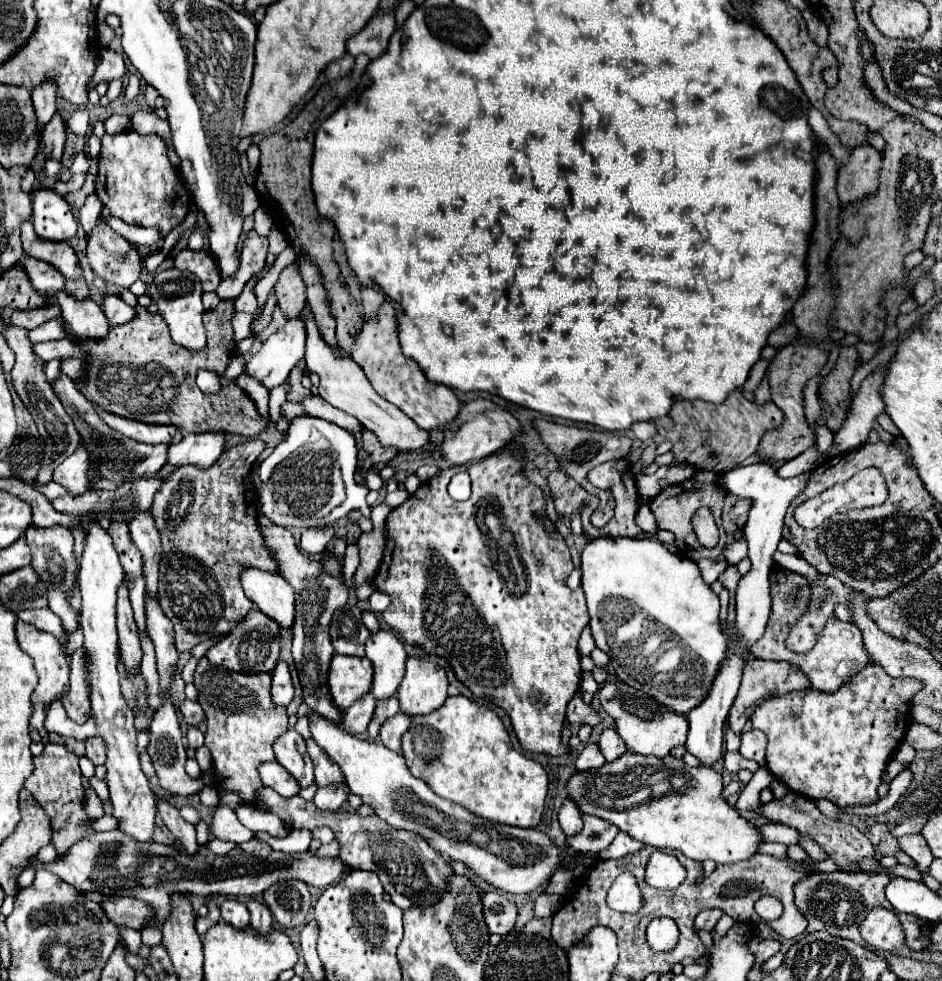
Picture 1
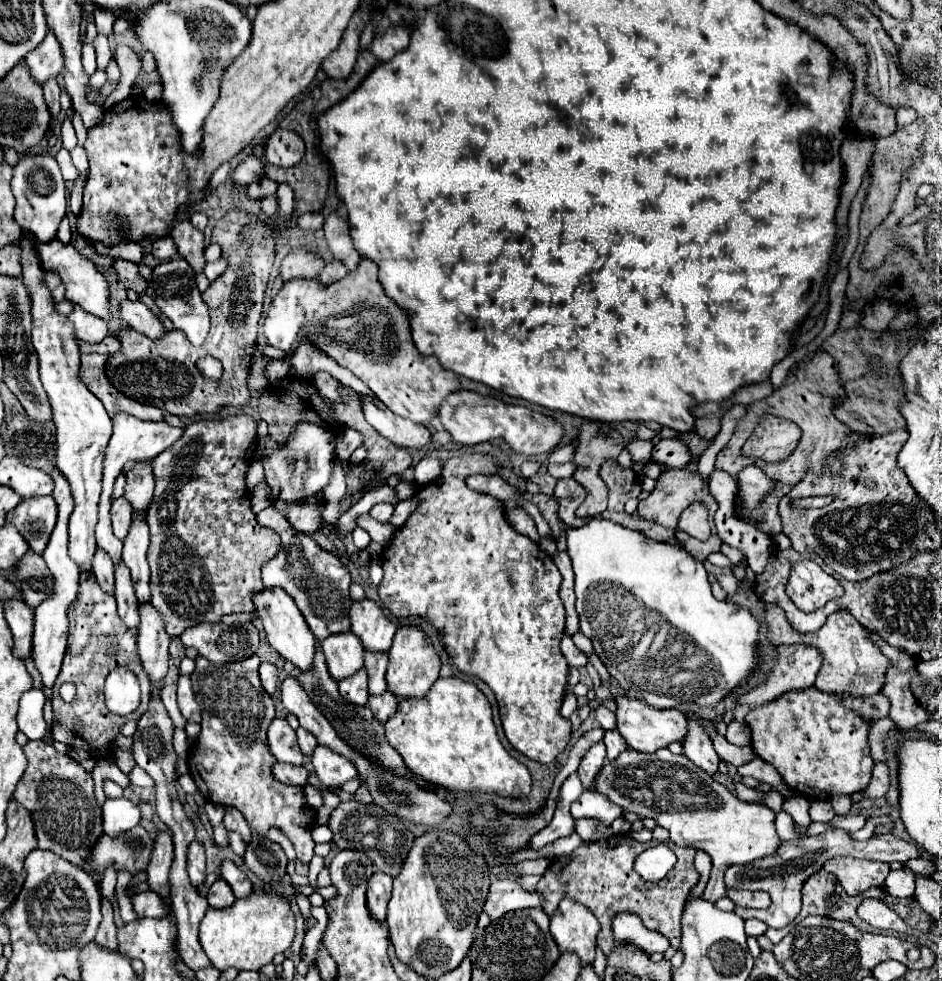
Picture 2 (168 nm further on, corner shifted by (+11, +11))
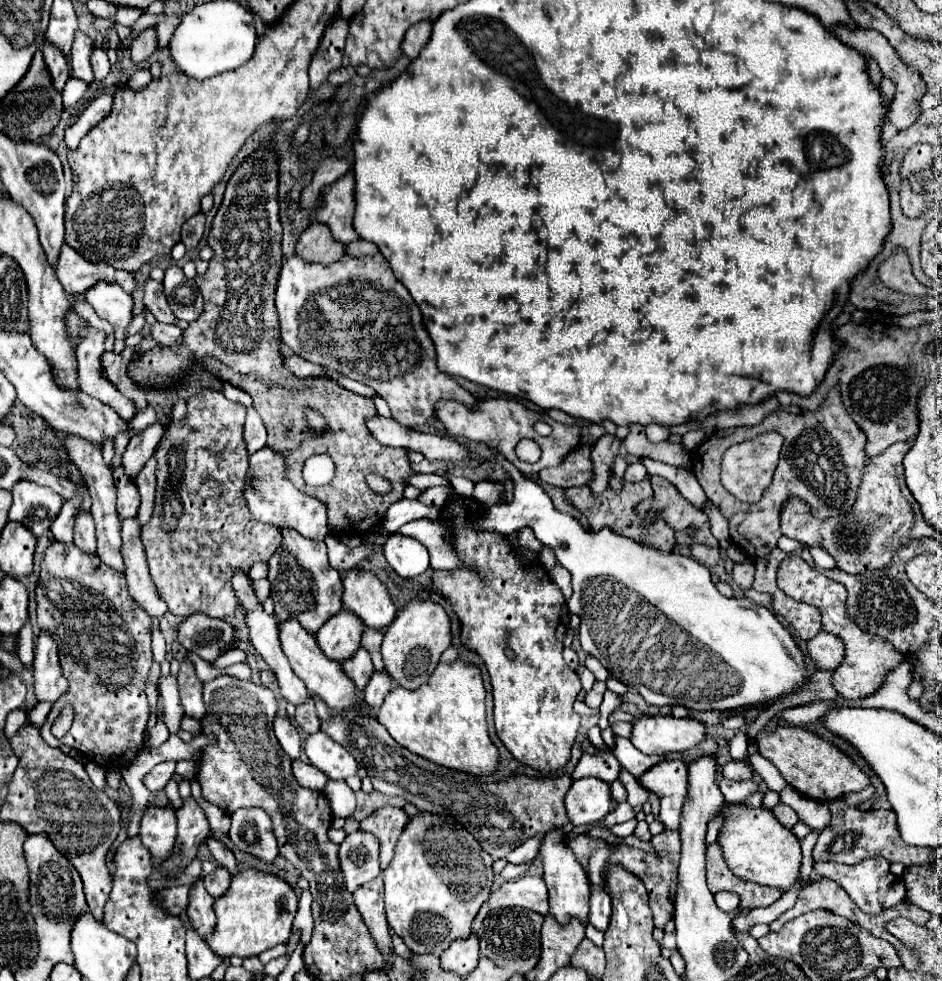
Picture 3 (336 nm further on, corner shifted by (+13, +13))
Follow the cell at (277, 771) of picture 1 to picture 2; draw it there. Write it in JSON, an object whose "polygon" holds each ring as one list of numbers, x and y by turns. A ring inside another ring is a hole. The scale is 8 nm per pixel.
{"polygon":[[276,762,274,764,274,778,280,780,282,784,296,784,296,786,304,786,308,784,308,770,304,766,290,766,284,762]]}

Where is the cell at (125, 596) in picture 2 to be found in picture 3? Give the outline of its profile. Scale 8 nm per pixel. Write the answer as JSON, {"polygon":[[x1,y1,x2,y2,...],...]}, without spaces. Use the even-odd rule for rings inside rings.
{"polygon":[[54,432,54,436,58,440,62,440,68,448,70,460,80,468,80,472,84,472,84,480,88,480,90,486,90,498,92,498,92,506,90,506,90,514,96,522,96,540,98,540,98,558,110,566,112,570,116,570,118,574,124,574,124,558,122,558,122,538,120,538,120,520,116,516,116,488,114,488,114,478,112,478,112,470,104,464,102,460,102,450,100,448,92,448,92,444,88,444,88,440,80,440,78,436,66,434,66,432]]}

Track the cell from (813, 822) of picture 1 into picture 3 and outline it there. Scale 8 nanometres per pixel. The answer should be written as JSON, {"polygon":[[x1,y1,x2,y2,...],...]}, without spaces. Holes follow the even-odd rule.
{"polygon":[[870,858,870,860,864,860,864,862,856,864,856,866,844,866,844,864,834,864,834,862,818,862,814,864,814,870,820,876,830,878,838,886,842,886,848,892,848,896,866,914,876,914,876,912,880,912,880,908,890,908,892,904,898,904,904,898,904,894,906,894,904,882,900,878,896,882,896,876,890,874,888,862,884,858]]}

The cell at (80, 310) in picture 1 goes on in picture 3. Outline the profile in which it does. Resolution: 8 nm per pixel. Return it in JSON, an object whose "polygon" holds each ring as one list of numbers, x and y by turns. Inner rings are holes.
{"polygon":[[92,326,80,328,80,342,76,348,80,388,88,396,96,396,100,402,116,408,120,416,128,416,128,420,132,420,136,414,132,400,122,396,112,384,108,384,108,380,100,376,100,356,104,352,104,338,106,334]]}

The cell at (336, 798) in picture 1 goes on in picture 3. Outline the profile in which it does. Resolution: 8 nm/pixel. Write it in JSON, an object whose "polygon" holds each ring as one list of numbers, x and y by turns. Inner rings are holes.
{"polygon":[[324,732,308,736,304,750,310,758,310,764,322,770,330,780,346,780,350,776,358,776,360,766,354,756,350,756,344,746,334,742]]}

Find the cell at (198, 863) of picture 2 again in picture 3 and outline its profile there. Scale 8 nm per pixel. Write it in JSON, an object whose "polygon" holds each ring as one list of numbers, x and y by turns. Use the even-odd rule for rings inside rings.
{"polygon":[[200,876,190,886,190,900,188,900,188,916,200,936,204,936,204,932,210,932,212,924,216,924,216,916,212,912,212,902,214,902,214,898,206,892,204,880]]}

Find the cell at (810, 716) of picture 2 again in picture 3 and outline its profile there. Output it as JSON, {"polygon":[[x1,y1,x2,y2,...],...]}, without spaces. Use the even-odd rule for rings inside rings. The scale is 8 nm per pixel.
{"polygon":[[778,724,774,730,762,730,758,734,756,746,758,752,780,770,784,780,806,798,830,802,850,792,864,790,870,784,870,778,860,766,856,766,856,762,848,754,844,754,838,746,806,728,784,730,784,726]]}

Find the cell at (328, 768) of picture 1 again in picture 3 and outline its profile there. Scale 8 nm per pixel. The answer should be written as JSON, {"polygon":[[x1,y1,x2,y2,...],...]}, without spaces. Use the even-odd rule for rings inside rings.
{"polygon":[[308,700,308,704,304,704,304,708,296,708,296,722,298,722,298,728,306,734,314,734,320,730,320,720,316,716,312,700]]}

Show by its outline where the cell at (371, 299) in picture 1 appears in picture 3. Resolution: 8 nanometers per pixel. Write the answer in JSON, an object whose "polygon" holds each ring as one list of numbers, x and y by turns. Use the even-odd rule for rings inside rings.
{"polygon":[[352,172,344,174,334,184,324,186,322,194,324,194,324,204,318,212,310,216,310,224,328,224,334,240,342,244,350,244,358,240,352,228,352,216,356,206]]}

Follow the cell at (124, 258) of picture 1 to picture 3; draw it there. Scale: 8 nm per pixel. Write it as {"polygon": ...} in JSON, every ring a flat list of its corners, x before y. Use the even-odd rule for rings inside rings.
{"polygon":[[146,278,146,282,144,282,144,306,154,314,154,318,158,322,172,324,176,320,172,310,168,308,166,296,162,292,162,284,152,278]]}

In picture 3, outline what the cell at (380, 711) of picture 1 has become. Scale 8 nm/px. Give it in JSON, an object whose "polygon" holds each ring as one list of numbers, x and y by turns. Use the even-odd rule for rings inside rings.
{"polygon":[[370,628,370,630,364,630,364,634,362,634,362,646,370,652,372,664,374,664,374,670,376,670,376,672,382,672,382,670,384,670,382,656,380,656,382,636,384,636,384,632,372,632,372,628]]}

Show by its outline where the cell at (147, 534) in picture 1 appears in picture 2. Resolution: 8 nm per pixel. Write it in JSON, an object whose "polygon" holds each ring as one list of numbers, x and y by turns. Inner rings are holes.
{"polygon":[[136,462,130,470,126,470,126,492,124,498,132,504,134,512,146,510,152,492,154,492,154,474,150,462]]}

